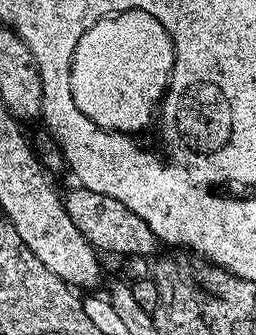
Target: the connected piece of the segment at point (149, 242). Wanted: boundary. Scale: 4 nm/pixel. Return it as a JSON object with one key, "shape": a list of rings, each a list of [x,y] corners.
{"shape":[[[73,186],[69,193],[64,193],[63,199],[71,222],[75,222],[75,230],[79,230],[79,234],[83,234],[83,238],[87,238],[89,245],[96,248],[98,253],[114,252],[120,258],[152,257],[159,237],[153,233],[151,226],[147,226],[146,220],[139,218],[135,210],[127,210],[127,206],[119,202],[117,197],[95,194],[93,188]]]}

